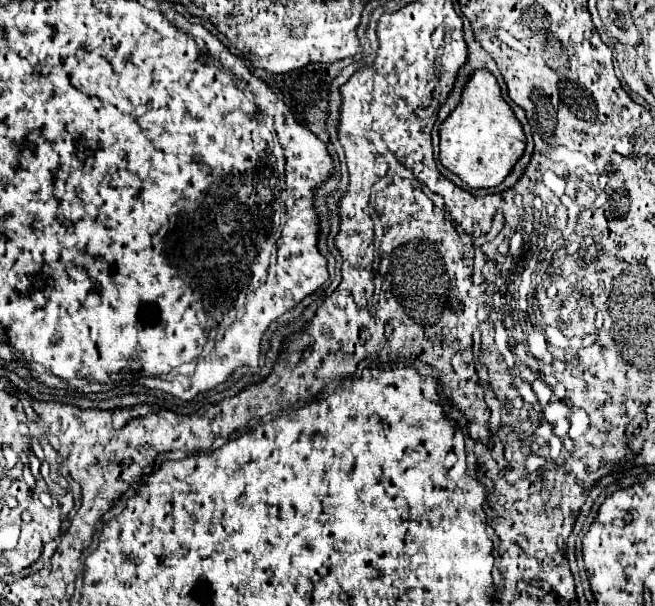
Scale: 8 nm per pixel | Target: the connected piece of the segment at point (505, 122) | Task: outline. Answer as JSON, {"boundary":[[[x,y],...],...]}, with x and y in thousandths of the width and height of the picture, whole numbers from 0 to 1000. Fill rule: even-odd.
{"boundary":[[[744,116],[719,119],[698,178],[673,201],[673,271],[719,310],[756,310],[780,284],[802,248],[802,221],[783,182],[765,158],[765,145]]]}

